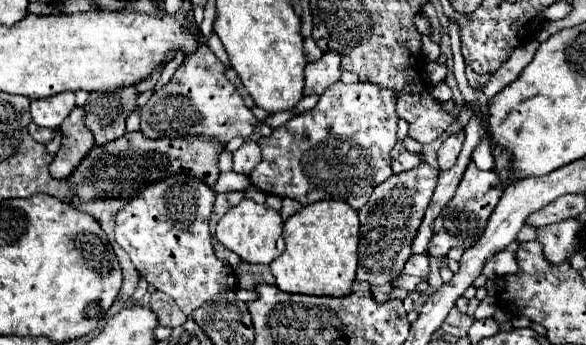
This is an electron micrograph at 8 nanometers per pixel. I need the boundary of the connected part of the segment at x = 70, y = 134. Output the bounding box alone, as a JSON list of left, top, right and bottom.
[50,108,94,180]

